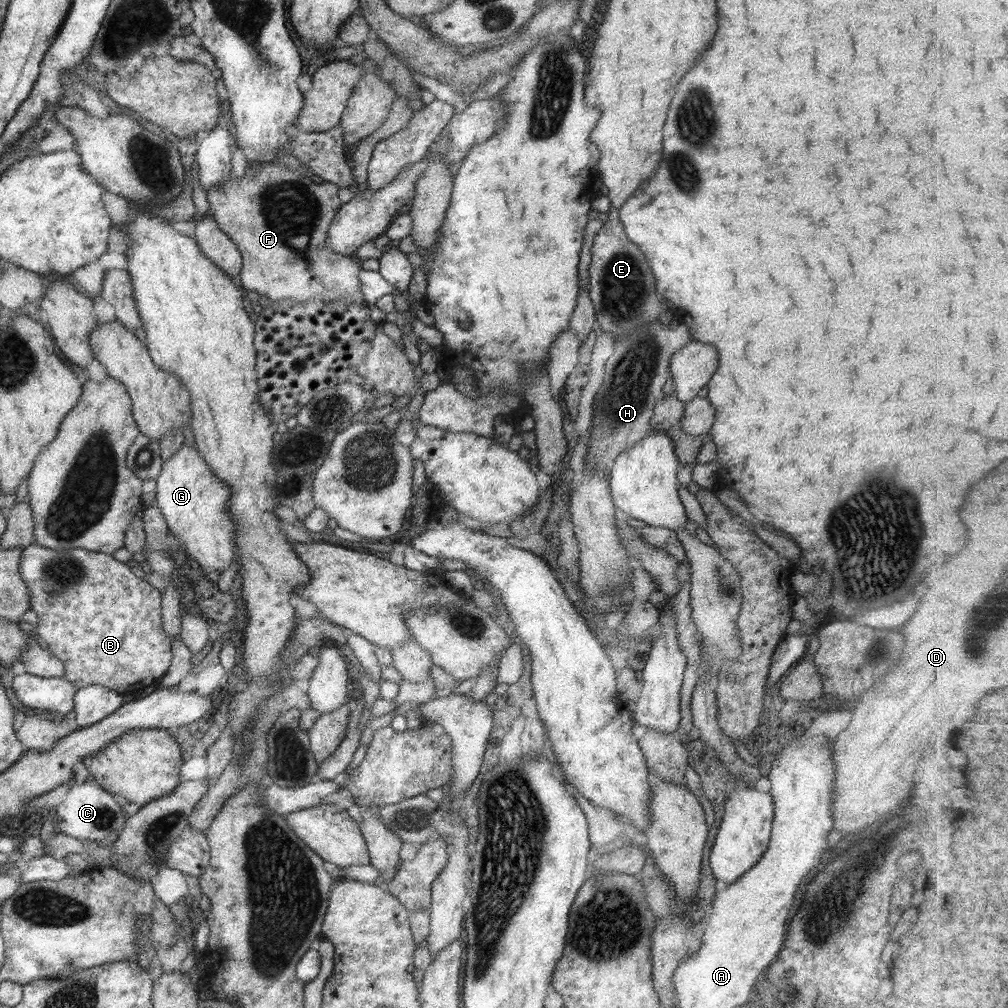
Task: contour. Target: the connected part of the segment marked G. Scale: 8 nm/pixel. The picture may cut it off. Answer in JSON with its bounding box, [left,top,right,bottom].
[155,444,236,578]

